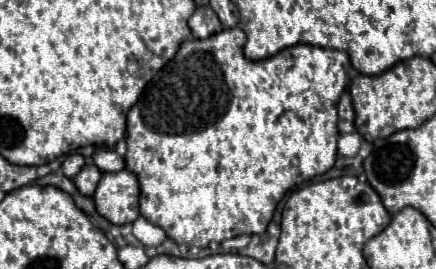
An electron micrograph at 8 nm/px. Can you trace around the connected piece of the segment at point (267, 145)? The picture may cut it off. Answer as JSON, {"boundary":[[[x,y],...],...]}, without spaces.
{"boundary":[[[227,28],[219,34],[213,34],[207,40],[185,40],[179,48],[179,52],[173,56],[171,62],[165,64],[165,68],[147,84],[147,88],[141,94],[141,100],[131,106],[127,112],[127,170],[131,170],[139,180],[140,197],[139,211],[149,222],[157,224],[165,230],[165,234],[175,240],[177,244],[185,246],[207,246],[211,242],[223,242],[233,236],[241,234],[259,234],[265,232],[269,220],[273,218],[273,212],[279,204],[279,200],[285,196],[287,190],[293,186],[311,180],[313,176],[325,174],[337,158],[337,102],[343,90],[349,84],[349,54],[343,50],[333,48],[319,48],[309,44],[297,44],[291,48],[281,50],[273,58],[253,62],[243,56],[245,46],[245,32],[241,28]]]}

